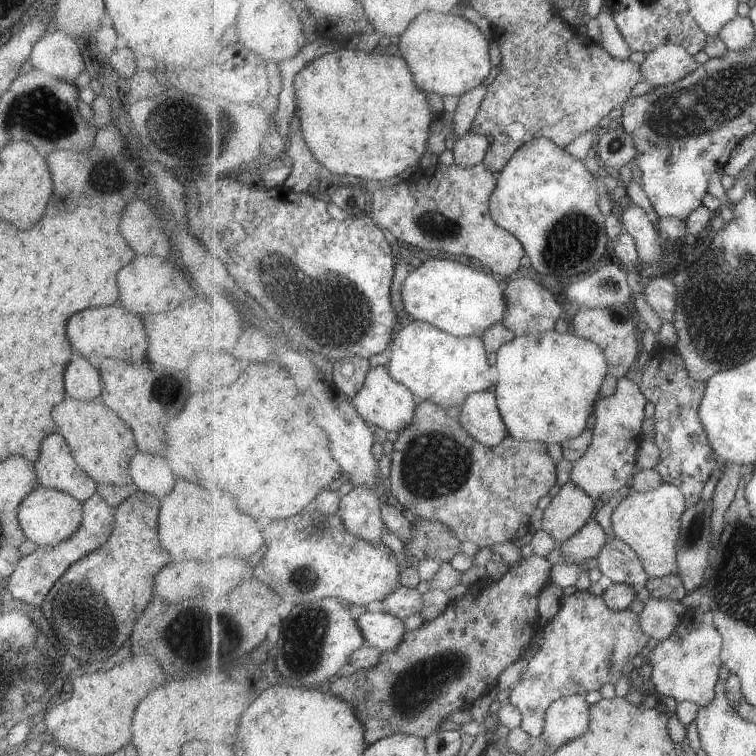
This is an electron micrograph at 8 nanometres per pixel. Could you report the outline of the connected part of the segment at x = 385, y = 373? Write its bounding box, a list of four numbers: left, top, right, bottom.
[352,366,419,433]

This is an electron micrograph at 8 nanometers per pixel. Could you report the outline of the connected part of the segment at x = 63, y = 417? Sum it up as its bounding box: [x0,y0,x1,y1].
[51,397,138,485]

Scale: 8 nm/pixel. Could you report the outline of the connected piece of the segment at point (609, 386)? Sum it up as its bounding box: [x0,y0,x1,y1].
[573,304,641,397]

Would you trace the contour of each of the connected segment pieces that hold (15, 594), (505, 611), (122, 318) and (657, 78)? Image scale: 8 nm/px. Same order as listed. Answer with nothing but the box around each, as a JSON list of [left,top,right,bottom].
[[8,492,113,607],[330,555,553,745],[67,306,147,364],[640,43,700,87]]

